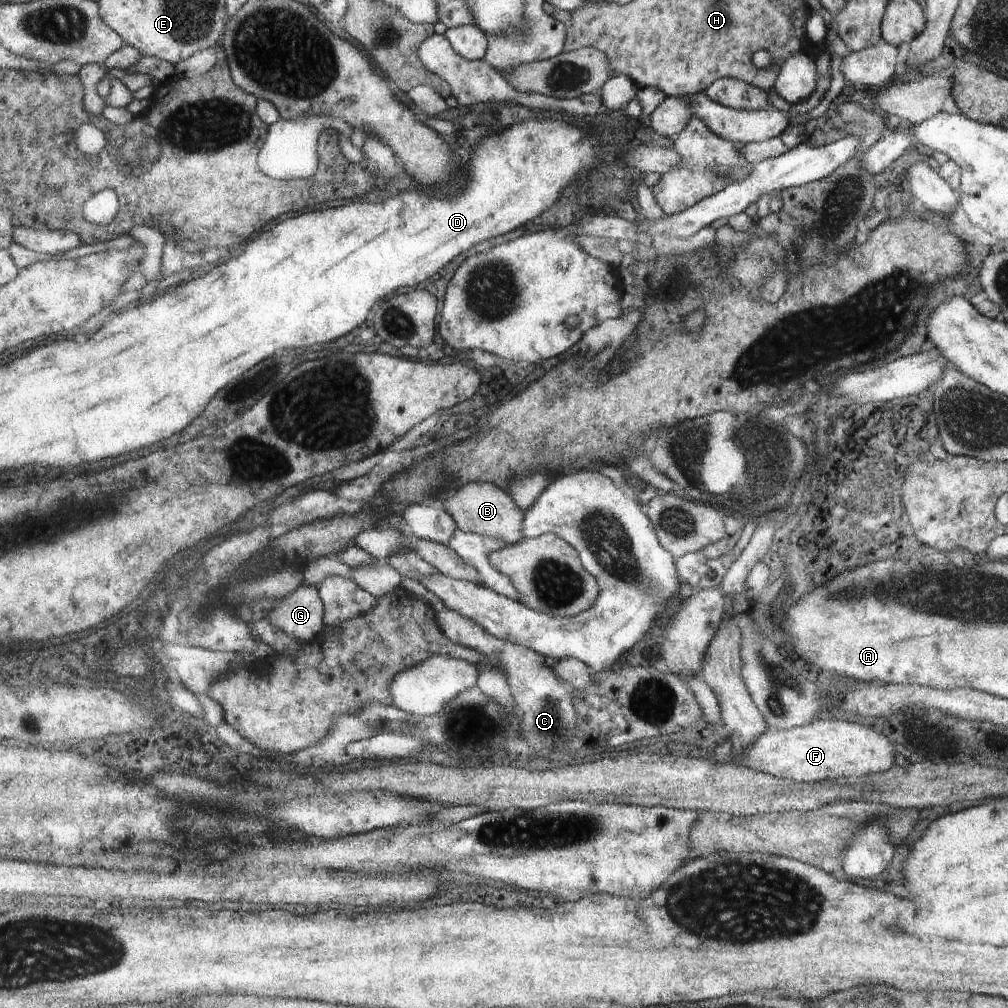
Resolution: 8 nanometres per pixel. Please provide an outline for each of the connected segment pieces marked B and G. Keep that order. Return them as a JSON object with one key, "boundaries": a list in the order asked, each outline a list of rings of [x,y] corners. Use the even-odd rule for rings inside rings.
{"boundaries":[[[[469,483],[457,490],[441,505],[456,520],[458,528],[466,533],[477,533],[491,539],[500,539],[507,545],[517,545],[523,539],[526,514],[506,490],[491,483]]],[[[303,584],[280,601],[269,618],[279,630],[308,643],[321,635],[324,614],[321,590]]]]}

